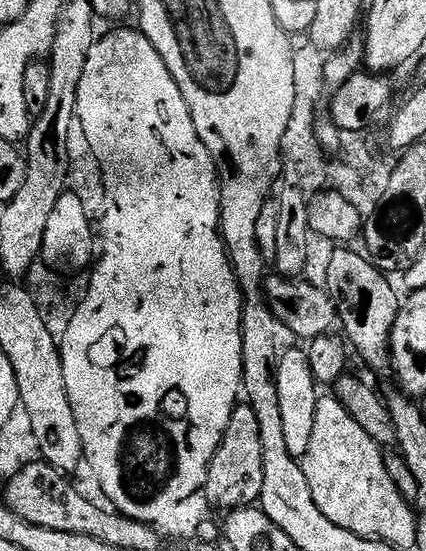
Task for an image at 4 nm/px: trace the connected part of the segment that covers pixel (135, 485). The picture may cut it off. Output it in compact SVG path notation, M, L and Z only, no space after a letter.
M133 29L133 31L112 31L109 35L102 36L101 39L99 36L93 42L86 57L86 69L82 69L82 81L78 85L77 102L80 105L81 113L84 113L86 116L88 136L94 141L95 147L102 153L104 171L110 172L110 190L112 191L112 196L114 196L114 201L110 205L110 227L106 229L106 239L103 241L101 253L90 271L90 274L92 273L92 280L88 283L88 292L85 293L80 307L78 303L78 306L75 308L69 328L66 329L65 336L59 341L62 373L66 377L66 393L70 397L70 405L74 409L74 421L78 421L78 437L82 437L82 449L84 450L86 467L88 463L93 477L96 478L97 485L100 486L101 493L113 503L111 506L121 515L126 516L126 518L156 525L171 513L174 505L179 500L185 499L185 496L195 496L203 488L208 476L208 466L211 465L214 453L226 433L226 425L230 425L232 410L236 408L238 400L241 398L244 378L242 377L242 329L240 326L242 325L242 313L244 312L244 297L238 281L232 272L232 262L228 260L228 251L224 247L224 239L220 236L220 180L218 178L218 164L213 159L212 154L206 149L204 142L198 137L198 129L194 129L194 121L190 117L190 109L182 97L182 89L178 89L178 85L174 81L170 69L166 69L166 61L162 61L158 49L154 49L154 45L150 45L150 41L144 36L143 31L139 29Z

